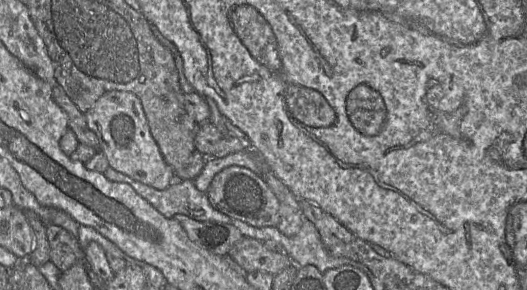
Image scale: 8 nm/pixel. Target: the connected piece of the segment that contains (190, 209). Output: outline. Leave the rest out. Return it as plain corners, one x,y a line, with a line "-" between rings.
111,167
107,168
104,175
111,181
129,184
141,197
167,218
182,214
198,221
228,224
232,222
231,217
211,206
207,193
199,191
194,180
175,180
168,188
158,190
135,181

